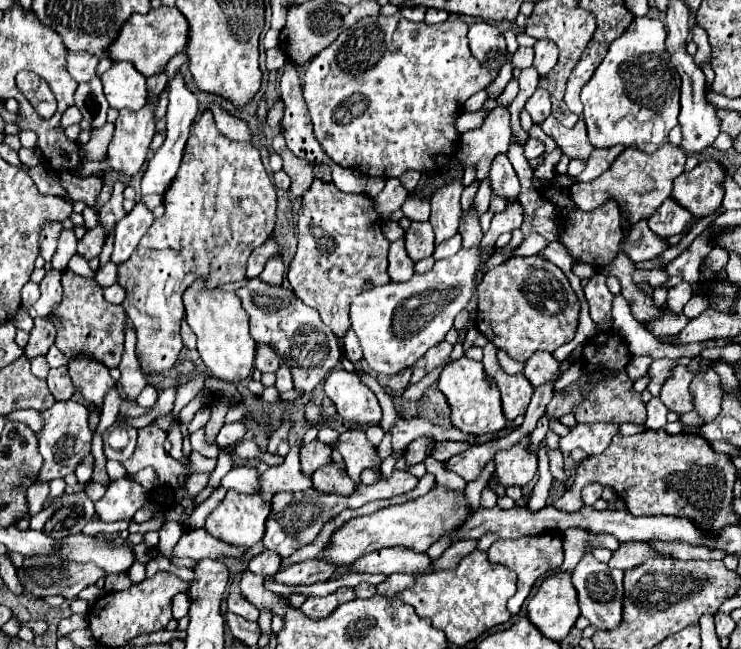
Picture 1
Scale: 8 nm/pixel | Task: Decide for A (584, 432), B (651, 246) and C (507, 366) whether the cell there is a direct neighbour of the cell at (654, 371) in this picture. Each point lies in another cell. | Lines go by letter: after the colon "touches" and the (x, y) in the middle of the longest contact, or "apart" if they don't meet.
A: apart
B: apart
C: apart

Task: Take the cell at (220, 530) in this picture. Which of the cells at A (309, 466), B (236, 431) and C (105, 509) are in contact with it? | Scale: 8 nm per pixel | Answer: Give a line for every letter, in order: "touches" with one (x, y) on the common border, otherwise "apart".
A: apart
B: apart
C: apart

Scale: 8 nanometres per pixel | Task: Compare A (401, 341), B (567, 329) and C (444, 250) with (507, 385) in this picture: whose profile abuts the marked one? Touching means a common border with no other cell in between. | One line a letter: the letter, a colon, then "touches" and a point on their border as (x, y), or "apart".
A: apart
B: touches (493, 343)
C: apart

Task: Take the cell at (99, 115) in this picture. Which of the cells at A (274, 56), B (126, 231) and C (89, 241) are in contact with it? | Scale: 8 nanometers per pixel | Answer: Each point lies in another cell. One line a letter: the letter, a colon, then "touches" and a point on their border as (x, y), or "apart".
A: apart
B: apart
C: apart

